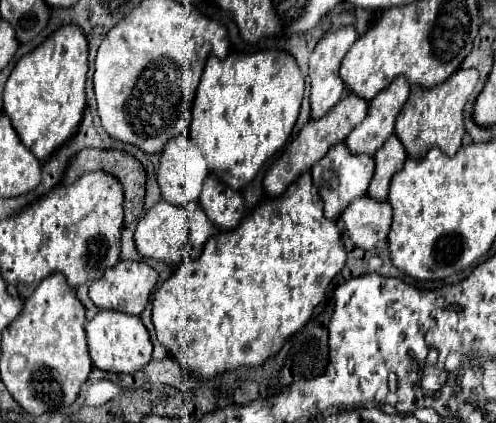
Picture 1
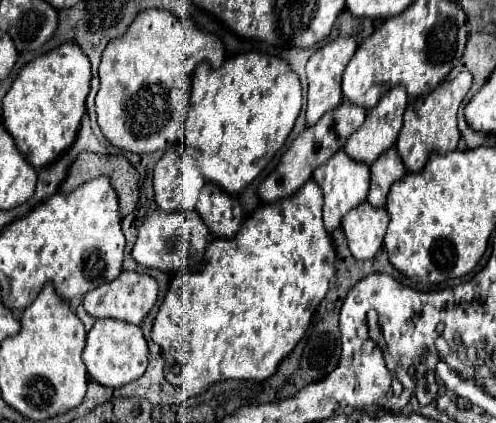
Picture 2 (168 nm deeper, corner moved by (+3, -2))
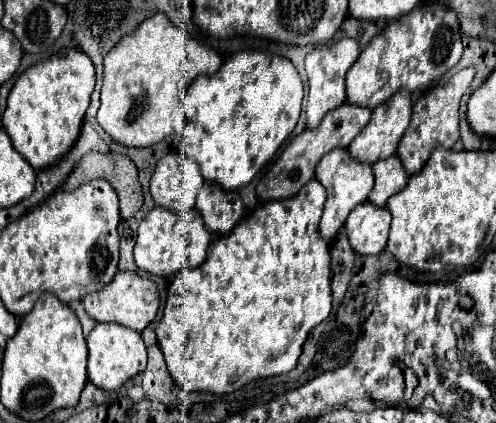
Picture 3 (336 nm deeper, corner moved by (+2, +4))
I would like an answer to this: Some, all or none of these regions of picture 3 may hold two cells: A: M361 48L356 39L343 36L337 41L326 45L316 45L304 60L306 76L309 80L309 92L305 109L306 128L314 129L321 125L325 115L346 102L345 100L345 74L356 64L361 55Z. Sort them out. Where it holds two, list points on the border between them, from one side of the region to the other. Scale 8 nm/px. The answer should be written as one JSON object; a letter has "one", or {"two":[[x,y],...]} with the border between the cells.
{"A":"one"}

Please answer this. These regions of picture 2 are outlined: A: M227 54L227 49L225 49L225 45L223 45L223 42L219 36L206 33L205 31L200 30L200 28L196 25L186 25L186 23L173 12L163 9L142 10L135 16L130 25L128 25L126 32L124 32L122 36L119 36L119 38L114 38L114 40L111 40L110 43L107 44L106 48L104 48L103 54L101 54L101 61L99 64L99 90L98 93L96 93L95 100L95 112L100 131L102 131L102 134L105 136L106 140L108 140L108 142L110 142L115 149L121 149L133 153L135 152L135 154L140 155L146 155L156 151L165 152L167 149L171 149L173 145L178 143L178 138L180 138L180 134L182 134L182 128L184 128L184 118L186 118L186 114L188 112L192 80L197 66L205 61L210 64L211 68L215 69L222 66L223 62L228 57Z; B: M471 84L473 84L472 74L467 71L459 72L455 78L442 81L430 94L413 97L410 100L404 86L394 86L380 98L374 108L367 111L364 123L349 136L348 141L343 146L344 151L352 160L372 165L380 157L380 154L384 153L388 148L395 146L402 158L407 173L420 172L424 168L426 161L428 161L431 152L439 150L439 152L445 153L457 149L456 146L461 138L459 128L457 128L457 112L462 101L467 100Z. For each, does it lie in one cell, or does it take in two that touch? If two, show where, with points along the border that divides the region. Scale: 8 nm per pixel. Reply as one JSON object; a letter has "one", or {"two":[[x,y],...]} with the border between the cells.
{"A":"one","B":{"two":[[408,99],[402,122],[395,145]]}}

